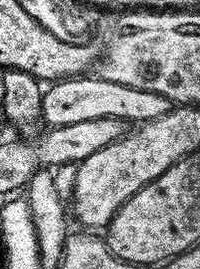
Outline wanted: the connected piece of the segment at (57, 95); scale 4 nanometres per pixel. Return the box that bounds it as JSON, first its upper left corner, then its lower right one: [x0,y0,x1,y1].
[42,75,173,127]

